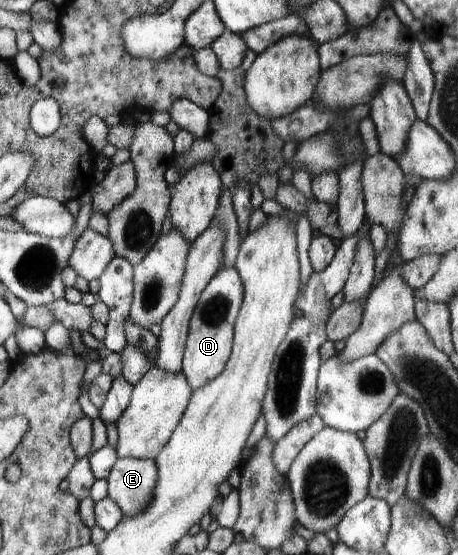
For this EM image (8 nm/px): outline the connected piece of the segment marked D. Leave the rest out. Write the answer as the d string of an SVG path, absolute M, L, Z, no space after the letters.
M233 266L221 268L202 291L190 319L190 331L182 359L182 372L193 390L214 380L225 369L226 361L233 351L234 325L244 299L245 285L240 273Z

